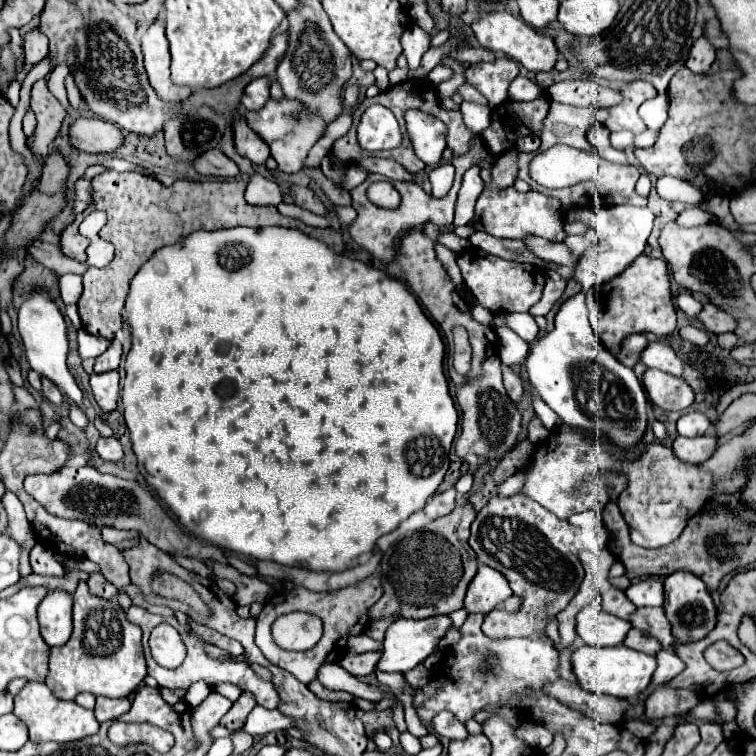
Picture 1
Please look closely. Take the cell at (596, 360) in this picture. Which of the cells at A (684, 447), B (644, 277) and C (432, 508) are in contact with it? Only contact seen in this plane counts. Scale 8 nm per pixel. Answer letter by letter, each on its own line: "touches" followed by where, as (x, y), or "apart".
A: apart
B: touches (603, 342)
C: apart

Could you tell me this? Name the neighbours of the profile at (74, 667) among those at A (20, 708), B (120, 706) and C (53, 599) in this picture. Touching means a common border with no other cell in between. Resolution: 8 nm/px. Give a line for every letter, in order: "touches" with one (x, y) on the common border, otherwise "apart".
A: touches (55, 695)
B: touches (111, 697)
C: touches (72, 624)

